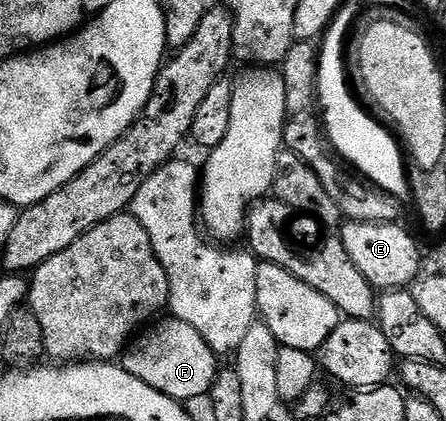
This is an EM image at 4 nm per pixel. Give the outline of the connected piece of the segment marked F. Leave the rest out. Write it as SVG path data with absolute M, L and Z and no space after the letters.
M173 318L166 320L155 323L146 337L139 335L121 355L120 365L136 379L176 401L186 404L194 398L203 399L219 374L219 357L190 324Z

